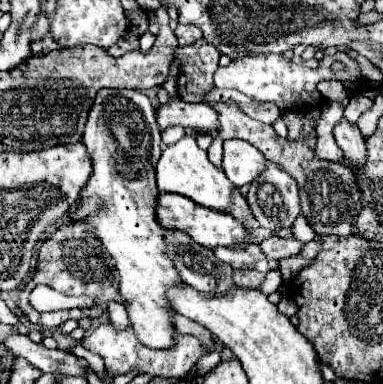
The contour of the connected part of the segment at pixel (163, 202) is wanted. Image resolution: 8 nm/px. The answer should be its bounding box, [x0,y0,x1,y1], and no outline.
[156,192,248,248]

